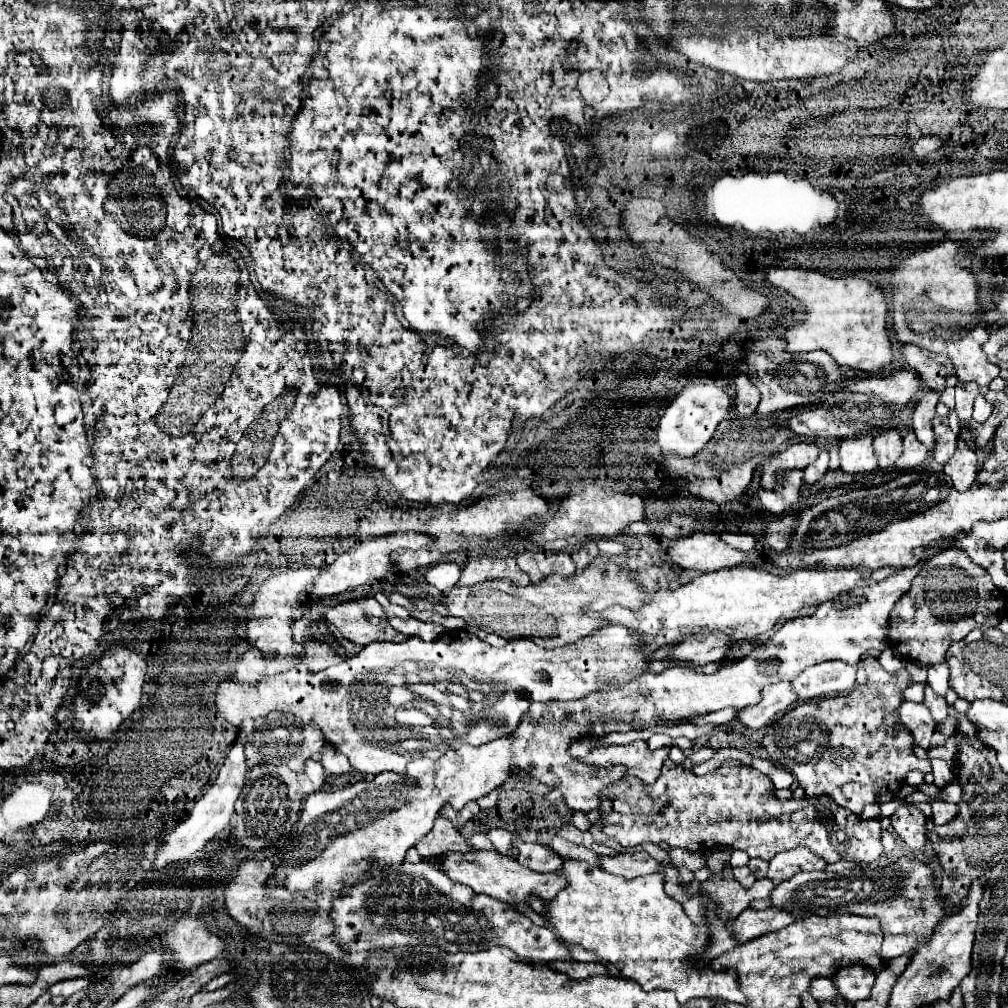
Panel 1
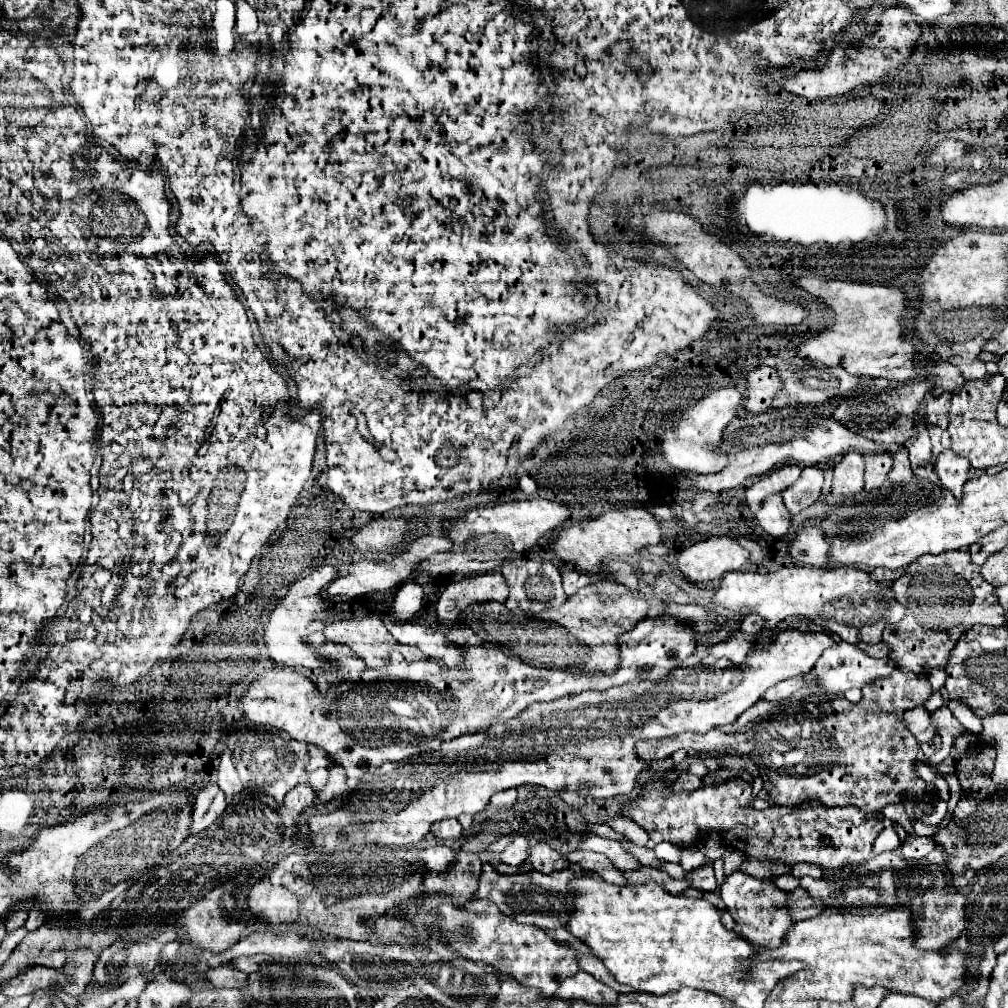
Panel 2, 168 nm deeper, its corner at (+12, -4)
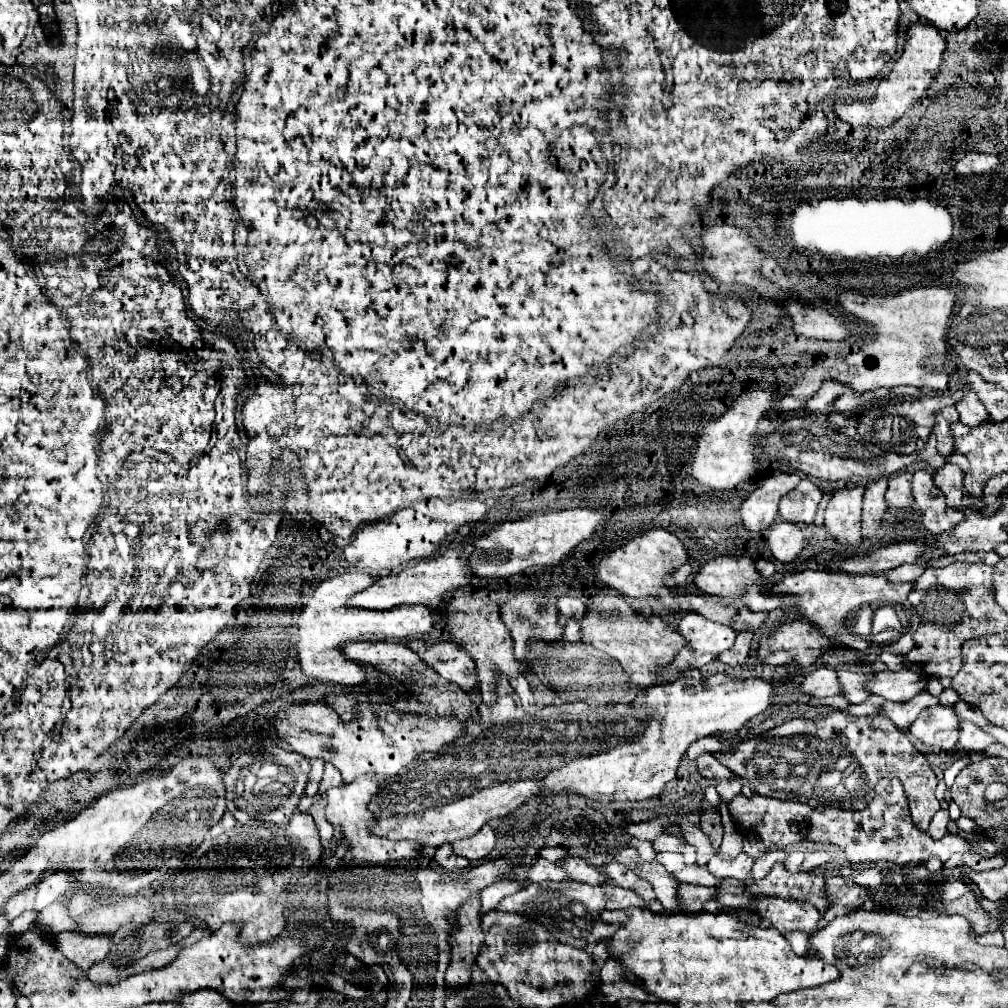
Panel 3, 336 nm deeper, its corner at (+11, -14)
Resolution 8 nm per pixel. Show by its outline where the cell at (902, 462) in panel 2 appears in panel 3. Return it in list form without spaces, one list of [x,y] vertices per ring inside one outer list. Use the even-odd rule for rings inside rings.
[[[896,474],[888,478],[886,502],[890,508],[912,508],[914,506],[910,482],[912,482],[912,474]]]

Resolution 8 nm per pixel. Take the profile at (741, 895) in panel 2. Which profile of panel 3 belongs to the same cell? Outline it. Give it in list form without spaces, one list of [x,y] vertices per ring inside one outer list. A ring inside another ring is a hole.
[[[758,896],[752,908],[780,934],[792,944],[792,950],[796,954],[810,952],[808,938],[816,928],[824,926],[824,918],[818,914],[818,910],[808,902],[796,902],[796,900],[782,900],[776,896]]]

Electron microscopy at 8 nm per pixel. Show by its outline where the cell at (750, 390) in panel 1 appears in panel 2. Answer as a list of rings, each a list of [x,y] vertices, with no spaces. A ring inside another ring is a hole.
[[[755,368],[747,374],[747,392],[743,396],[743,408],[749,414],[761,414],[769,410],[771,398],[777,390],[781,390],[783,382],[773,368]]]

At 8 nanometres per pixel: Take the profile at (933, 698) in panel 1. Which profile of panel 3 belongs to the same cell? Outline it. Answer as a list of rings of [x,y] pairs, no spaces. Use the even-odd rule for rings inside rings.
[[[964,720],[962,726],[962,734],[960,734],[960,742],[958,742],[964,750],[986,750],[992,744],[998,744],[996,738],[988,732],[984,732],[980,726],[976,726],[970,720]]]

